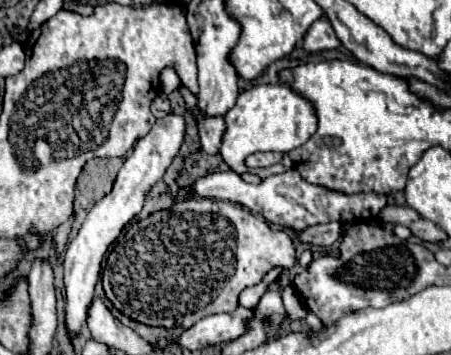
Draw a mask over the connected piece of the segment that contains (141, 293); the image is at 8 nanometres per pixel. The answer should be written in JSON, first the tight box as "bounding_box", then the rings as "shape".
{"bounding_box":[101,197,295,329],"shape":[[[199,197],[177,203],[165,211],[157,211],[151,217],[133,223],[129,231],[121,233],[107,257],[107,267],[101,273],[101,281],[113,307],[133,321],[151,327],[171,329],[175,325],[189,329],[203,317],[235,311],[239,305],[239,293],[245,287],[259,283],[275,265],[281,265],[285,271],[295,265],[293,241],[285,231],[271,229],[263,219],[255,217],[241,205]]]}

